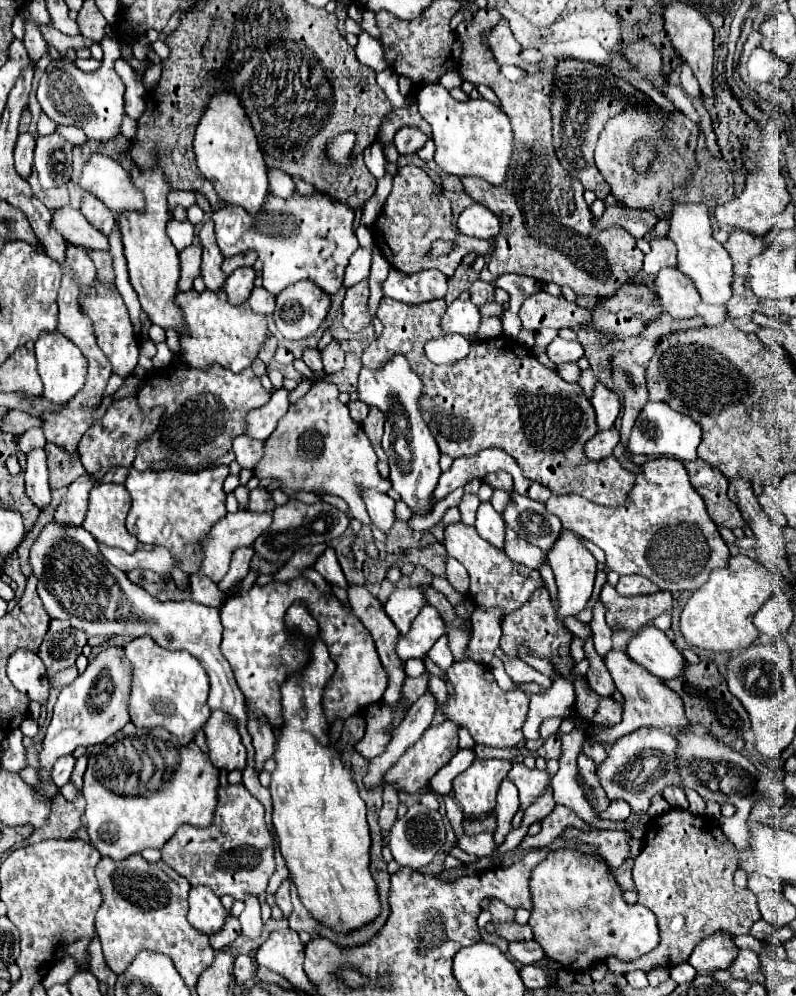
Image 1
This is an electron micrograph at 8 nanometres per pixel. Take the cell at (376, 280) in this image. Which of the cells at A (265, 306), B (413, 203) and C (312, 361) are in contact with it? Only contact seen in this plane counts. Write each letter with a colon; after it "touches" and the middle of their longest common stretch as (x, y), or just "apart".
A: apart
B: touches (383, 255)
C: apart

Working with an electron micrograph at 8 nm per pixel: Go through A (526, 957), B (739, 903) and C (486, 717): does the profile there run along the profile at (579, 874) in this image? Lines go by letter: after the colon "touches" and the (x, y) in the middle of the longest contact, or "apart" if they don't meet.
A: touches (541, 946)
B: touches (647, 951)
C: apart

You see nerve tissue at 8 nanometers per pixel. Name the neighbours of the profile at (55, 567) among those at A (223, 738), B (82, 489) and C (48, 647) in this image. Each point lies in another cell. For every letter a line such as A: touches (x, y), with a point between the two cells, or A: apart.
A: touches (238, 733)
B: touches (66, 522)
C: touches (71, 626)

